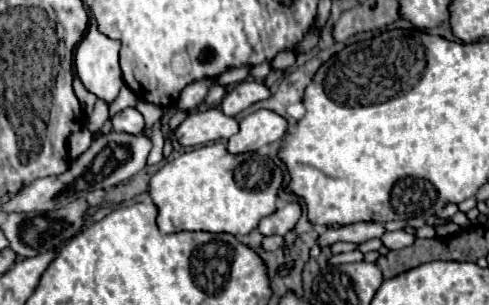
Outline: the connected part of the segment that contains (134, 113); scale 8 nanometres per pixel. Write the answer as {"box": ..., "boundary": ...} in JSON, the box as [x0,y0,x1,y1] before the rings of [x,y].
{"box":[112,107,146,135],"boundary":[[[128,107],[112,117],[112,129],[122,131],[122,133],[130,133],[130,135],[140,135],[140,133],[144,133],[146,123],[144,123],[144,117],[138,109]]]}

